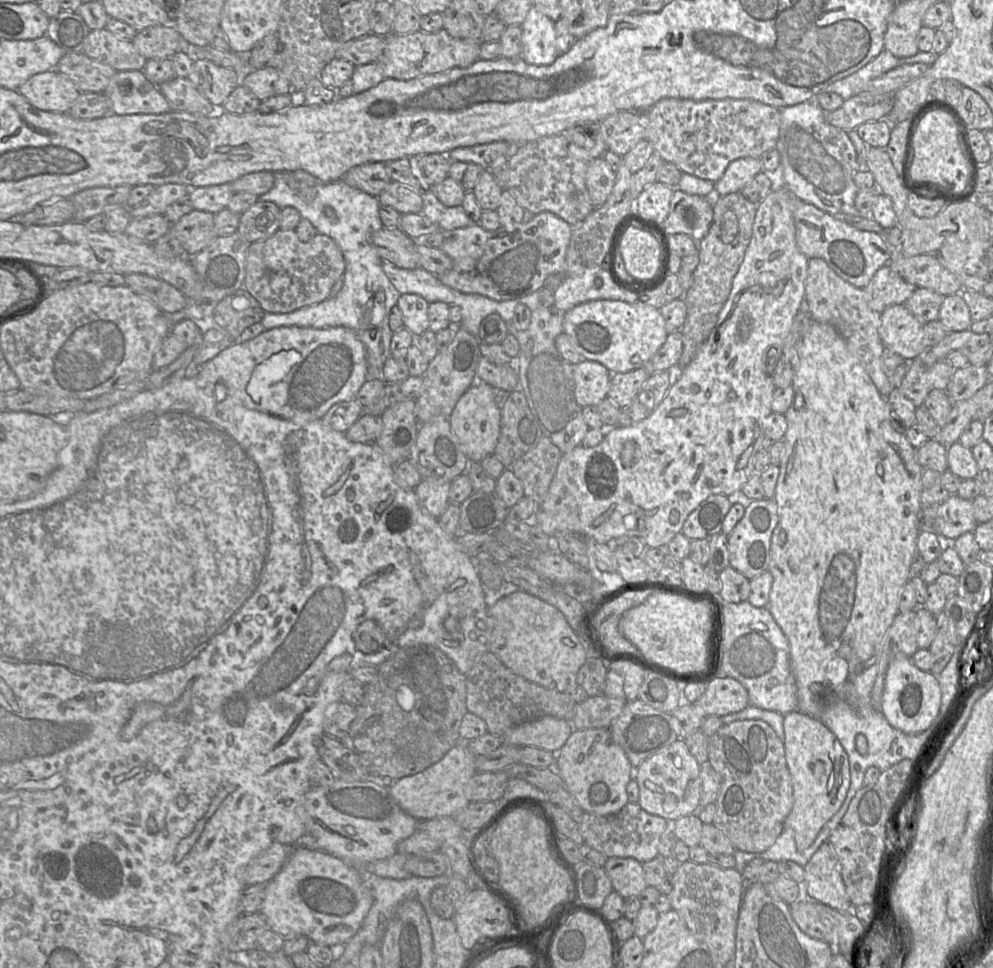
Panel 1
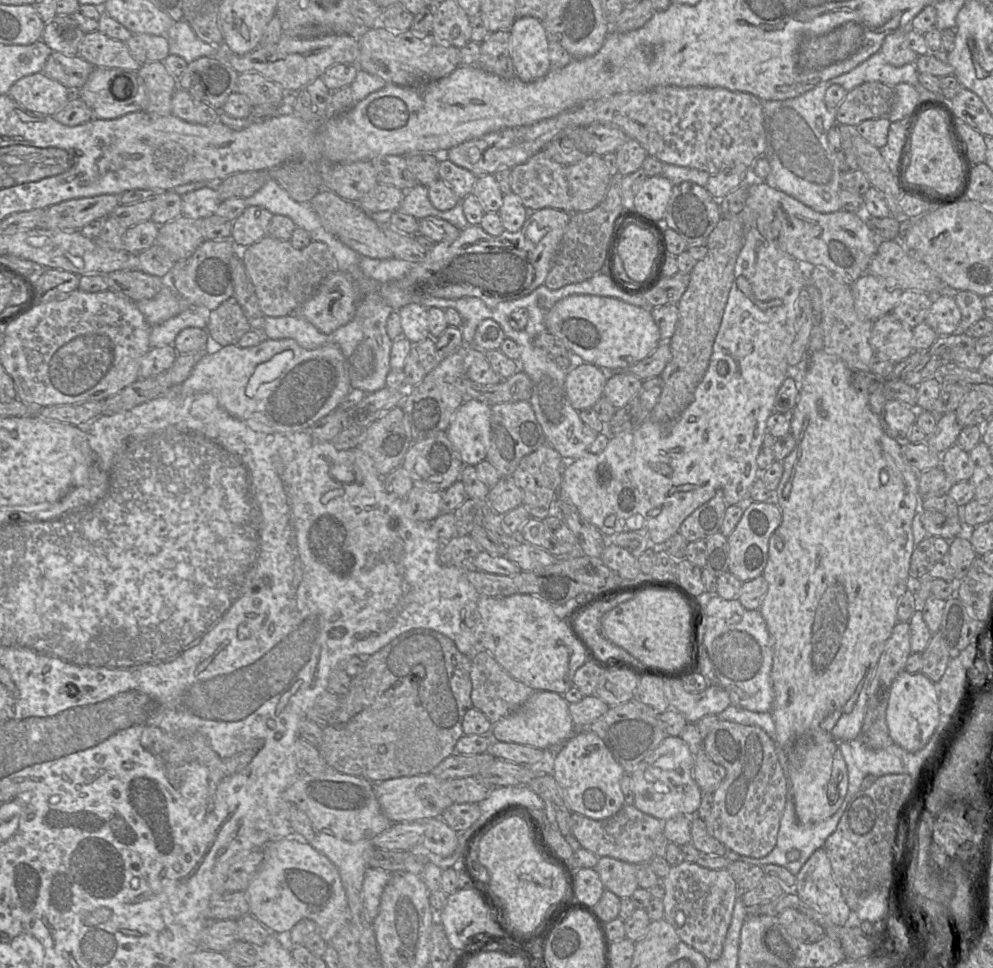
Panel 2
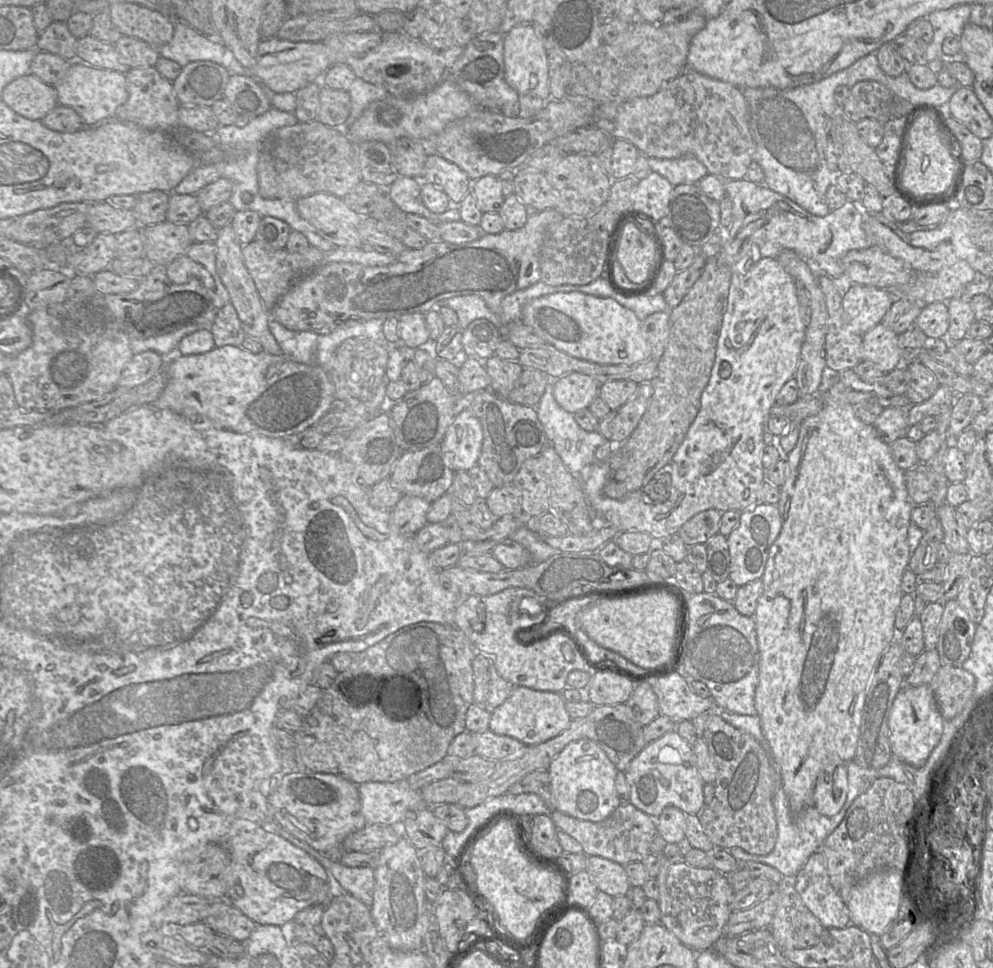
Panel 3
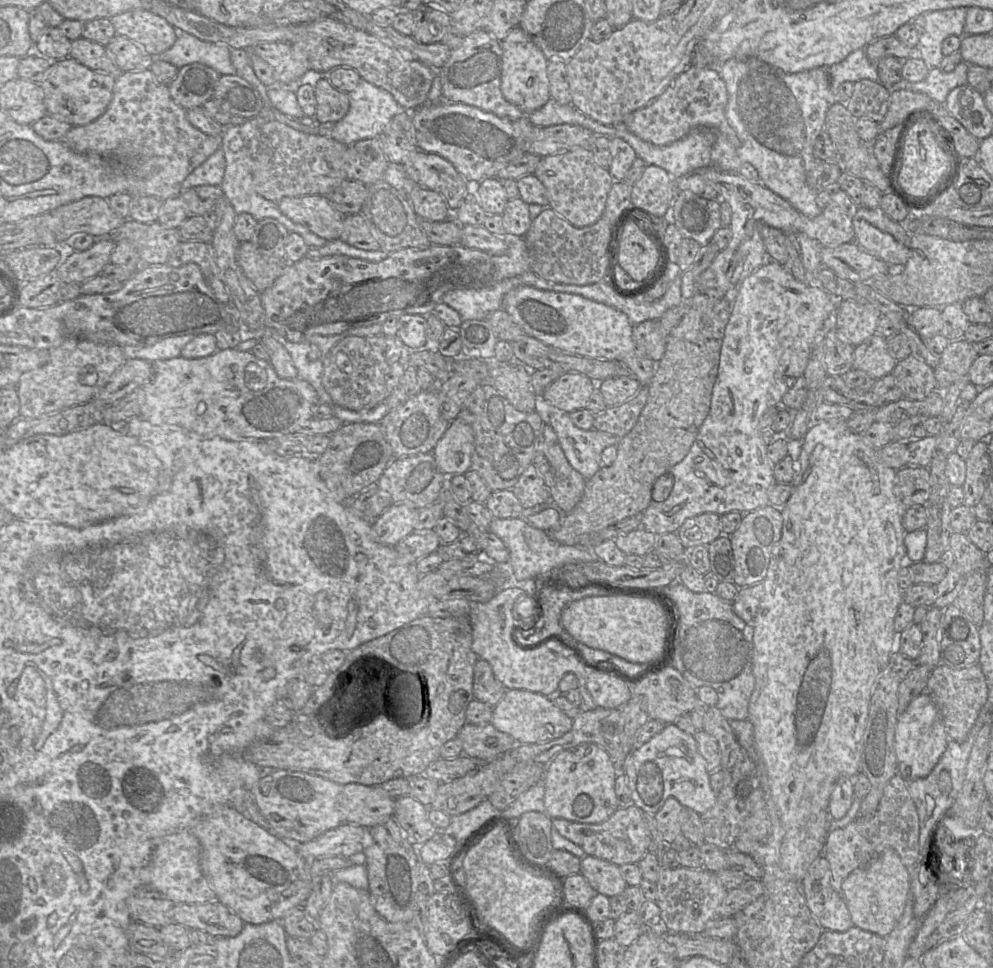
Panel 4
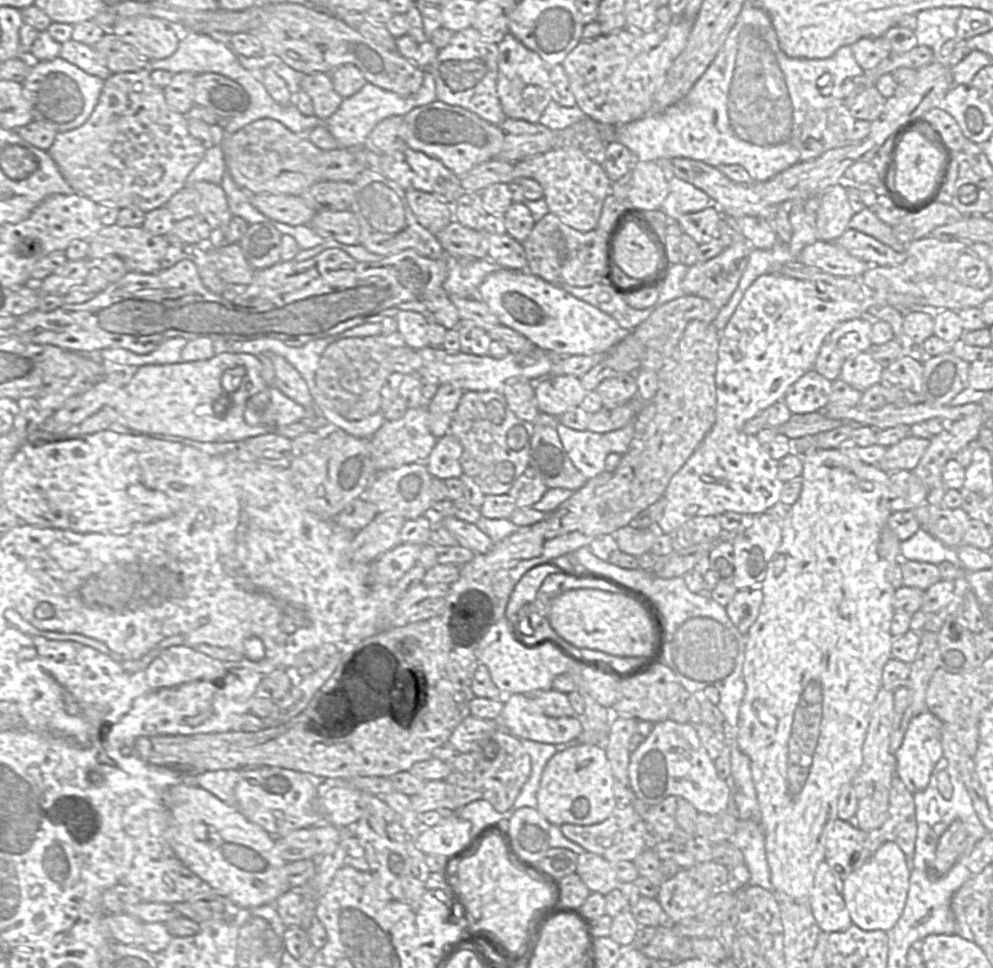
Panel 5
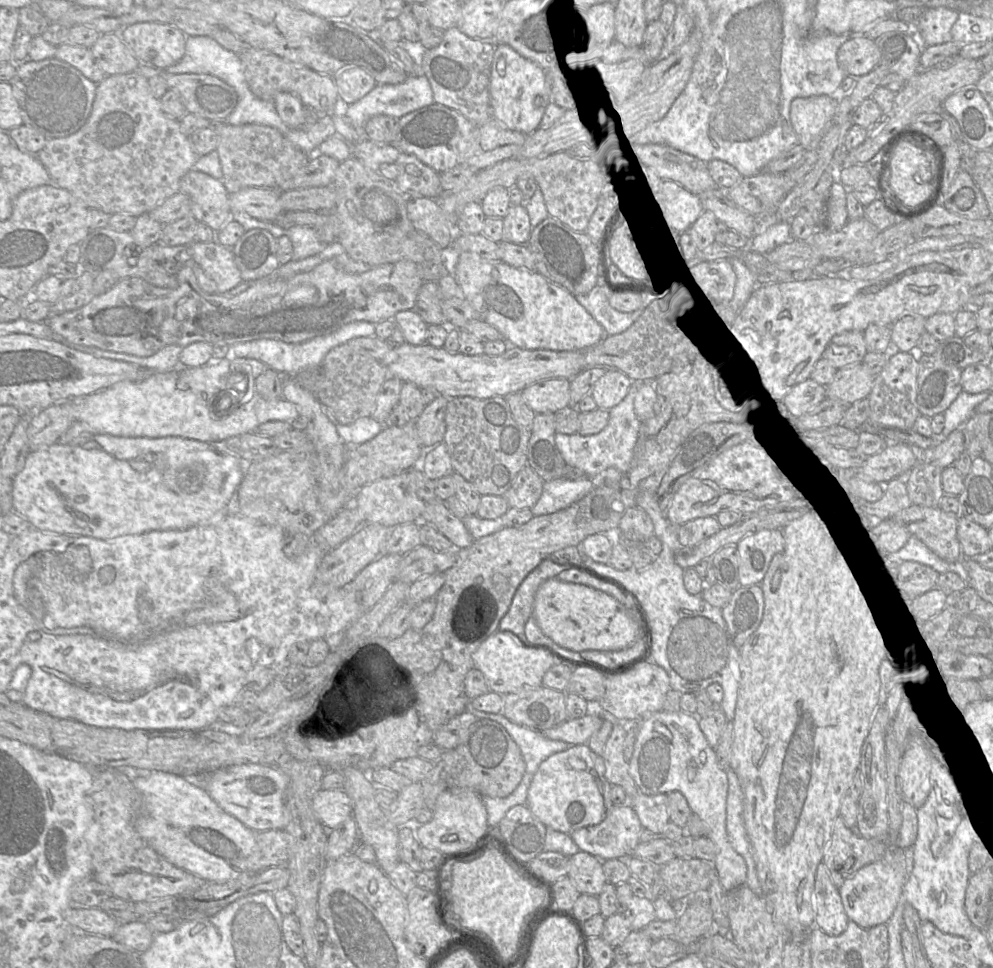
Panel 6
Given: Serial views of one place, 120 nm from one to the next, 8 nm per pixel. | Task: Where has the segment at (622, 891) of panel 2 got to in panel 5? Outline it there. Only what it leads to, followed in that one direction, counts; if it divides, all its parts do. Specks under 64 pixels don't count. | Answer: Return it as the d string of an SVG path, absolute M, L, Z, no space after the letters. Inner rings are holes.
M586 851L578 856L575 873L591 892L605 896L620 887L613 864L591 852Z

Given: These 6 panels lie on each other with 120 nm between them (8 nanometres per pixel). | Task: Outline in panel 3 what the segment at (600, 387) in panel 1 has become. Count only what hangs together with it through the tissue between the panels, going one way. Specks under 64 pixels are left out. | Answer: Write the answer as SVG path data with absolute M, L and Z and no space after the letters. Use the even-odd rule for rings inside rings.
M571 372L551 380L556 402L571 414L589 408L592 401L599 396L601 383L588 375Z

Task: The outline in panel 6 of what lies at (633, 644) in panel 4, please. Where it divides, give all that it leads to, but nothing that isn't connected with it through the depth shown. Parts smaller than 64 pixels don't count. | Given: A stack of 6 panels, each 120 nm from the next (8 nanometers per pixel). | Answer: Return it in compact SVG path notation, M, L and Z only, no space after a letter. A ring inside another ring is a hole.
M550 578L537 590L532 617L557 645L574 652L617 651L638 638L638 623L614 597L582 584Z

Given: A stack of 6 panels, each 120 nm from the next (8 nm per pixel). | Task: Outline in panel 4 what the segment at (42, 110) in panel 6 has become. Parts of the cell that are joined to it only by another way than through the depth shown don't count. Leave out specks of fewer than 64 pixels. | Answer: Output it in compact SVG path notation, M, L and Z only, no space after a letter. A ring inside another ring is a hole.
M70 57L52 61L40 86L44 92L44 104L48 115L71 126L87 125L99 118L107 109L113 95L115 78L103 72L93 71Z

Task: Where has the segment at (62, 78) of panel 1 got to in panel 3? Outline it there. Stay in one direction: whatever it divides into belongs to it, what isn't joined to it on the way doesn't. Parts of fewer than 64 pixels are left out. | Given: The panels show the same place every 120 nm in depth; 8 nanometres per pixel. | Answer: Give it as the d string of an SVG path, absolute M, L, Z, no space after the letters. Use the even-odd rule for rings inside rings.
M31 73L10 82L3 90L2 101L30 120L42 120L58 105L55 86Z

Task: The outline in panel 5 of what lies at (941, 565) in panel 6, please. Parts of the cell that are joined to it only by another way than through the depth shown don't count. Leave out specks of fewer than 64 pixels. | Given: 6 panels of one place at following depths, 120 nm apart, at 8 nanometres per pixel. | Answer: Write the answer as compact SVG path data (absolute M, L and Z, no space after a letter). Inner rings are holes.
M919 529L910 538L900 543L901 560L931 563L939 565L943 561L951 562L962 570L962 563L956 548L944 545L923 529Z

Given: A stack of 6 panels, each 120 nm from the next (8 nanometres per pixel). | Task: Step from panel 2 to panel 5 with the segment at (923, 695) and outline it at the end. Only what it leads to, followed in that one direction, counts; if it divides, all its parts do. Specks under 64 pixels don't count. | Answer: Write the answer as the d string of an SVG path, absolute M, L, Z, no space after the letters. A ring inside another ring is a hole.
M928 710L914 716L908 724L901 746L895 753L896 775L912 794L923 791L928 786L931 773L943 756L942 726L941 720Z

